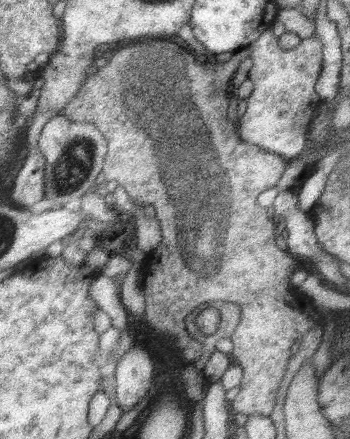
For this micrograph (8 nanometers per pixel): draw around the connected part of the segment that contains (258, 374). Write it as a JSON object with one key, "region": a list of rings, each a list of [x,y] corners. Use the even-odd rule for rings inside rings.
{"region":[[[157,40],[157,44],[127,44],[123,48],[119,48],[105,64],[105,68],[97,68],[95,74],[87,76],[83,80],[83,86],[77,90],[77,94],[69,100],[69,104],[63,108],[63,116],[71,122],[91,122],[95,124],[95,128],[103,134],[103,138],[107,140],[107,156],[105,156],[105,162],[103,162],[103,178],[105,178],[105,186],[121,186],[125,192],[127,192],[127,198],[133,200],[133,204],[151,204],[155,208],[155,218],[159,220],[159,228],[161,228],[161,244],[157,244],[157,248],[153,252],[149,252],[149,256],[143,260],[143,270],[145,270],[145,278],[143,278],[143,294],[145,294],[145,318],[143,322],[147,326],[153,326],[157,328],[163,336],[167,336],[171,340],[171,344],[177,348],[177,352],[181,354],[181,358],[185,362],[195,362],[195,358],[201,356],[201,344],[197,344],[187,328],[185,328],[185,318],[197,310],[197,308],[203,308],[203,306],[209,306],[213,302],[231,302],[231,304],[237,304],[241,308],[241,320],[231,336],[231,342],[233,342],[233,364],[237,364],[241,370],[243,370],[243,378],[241,378],[241,390],[239,394],[229,402],[229,410],[231,414],[245,414],[247,418],[249,416],[269,416],[271,414],[271,408],[275,404],[275,390],[285,374],[285,366],[291,358],[291,350],[289,346],[293,342],[299,342],[301,336],[305,336],[307,330],[311,330],[313,326],[323,326],[323,318],[319,314],[319,310],[315,308],[311,312],[311,304],[309,302],[303,302],[303,310],[301,310],[301,302],[289,302],[293,298],[291,292],[287,292],[287,278],[291,278],[291,272],[297,270],[297,262],[283,250],[279,250],[275,246],[275,226],[277,226],[277,220],[269,220],[265,216],[265,208],[259,208],[255,198],[257,194],[261,194],[263,190],[267,188],[275,188],[279,178],[283,176],[285,172],[285,166],[287,166],[287,160],[283,156],[277,156],[277,154],[271,154],[255,144],[247,144],[245,140],[241,140],[239,136],[239,128],[237,128],[237,122],[233,120],[227,120],[227,100],[229,100],[229,94],[231,94],[231,78],[235,76],[235,72],[239,70],[239,64],[251,56],[251,46],[235,52],[231,56],[231,60],[223,62],[223,64],[199,64],[197,60],[193,60],[193,56],[189,52],[185,52],[185,48],[179,48],[175,46],[173,42],[167,42],[167,40]]]}

